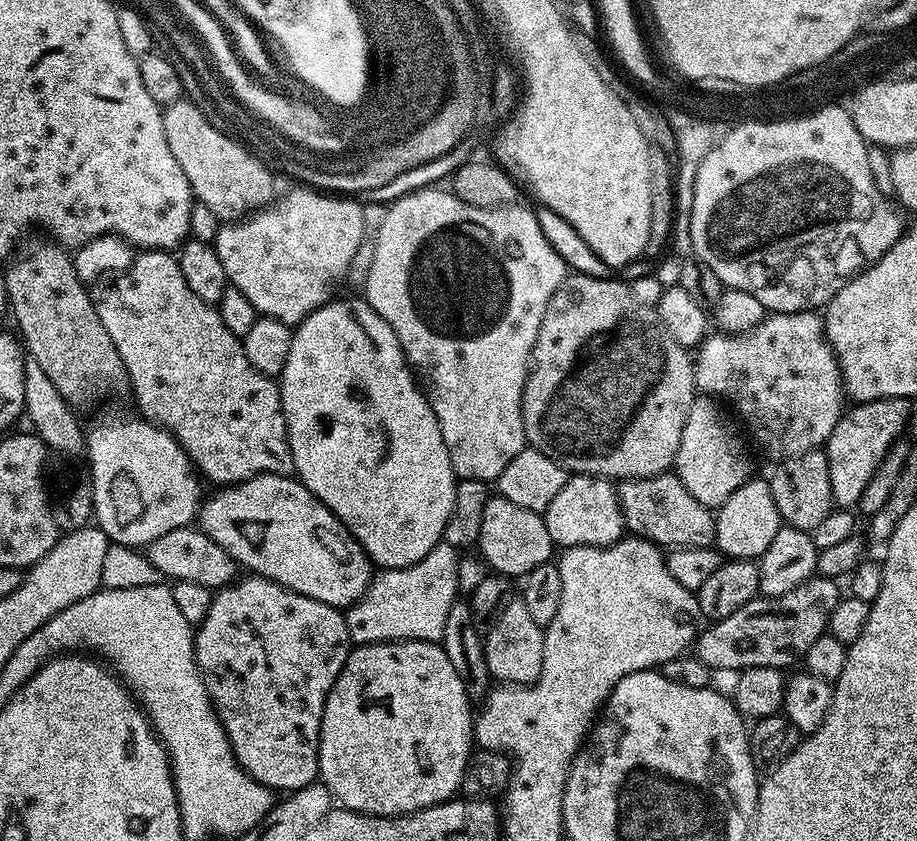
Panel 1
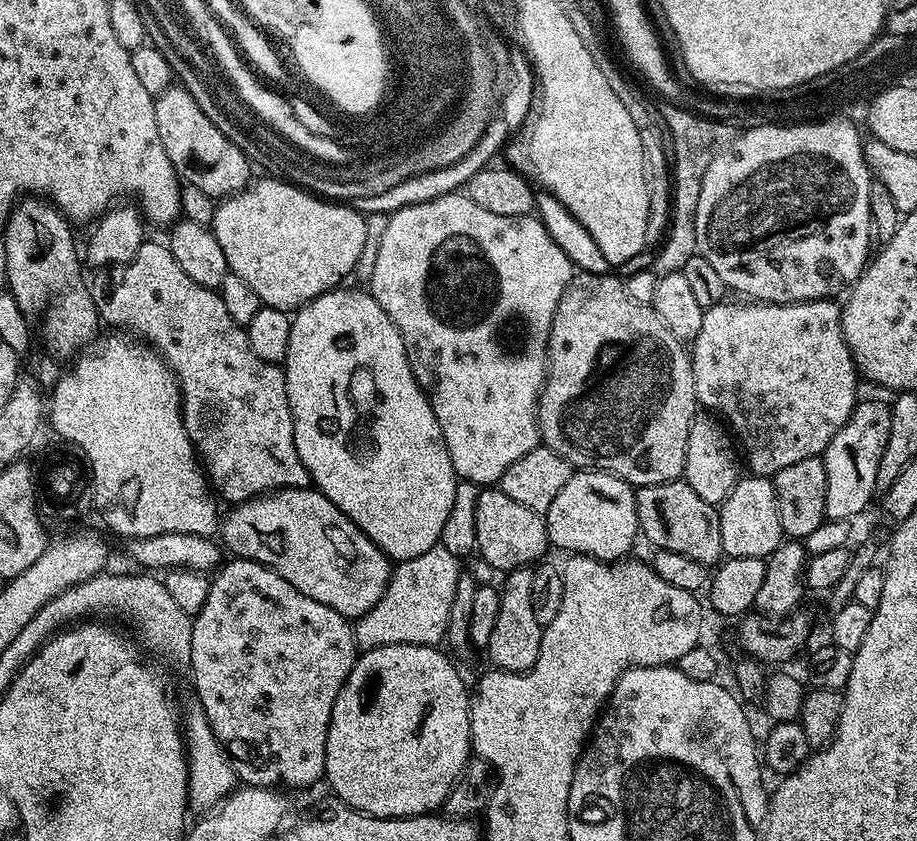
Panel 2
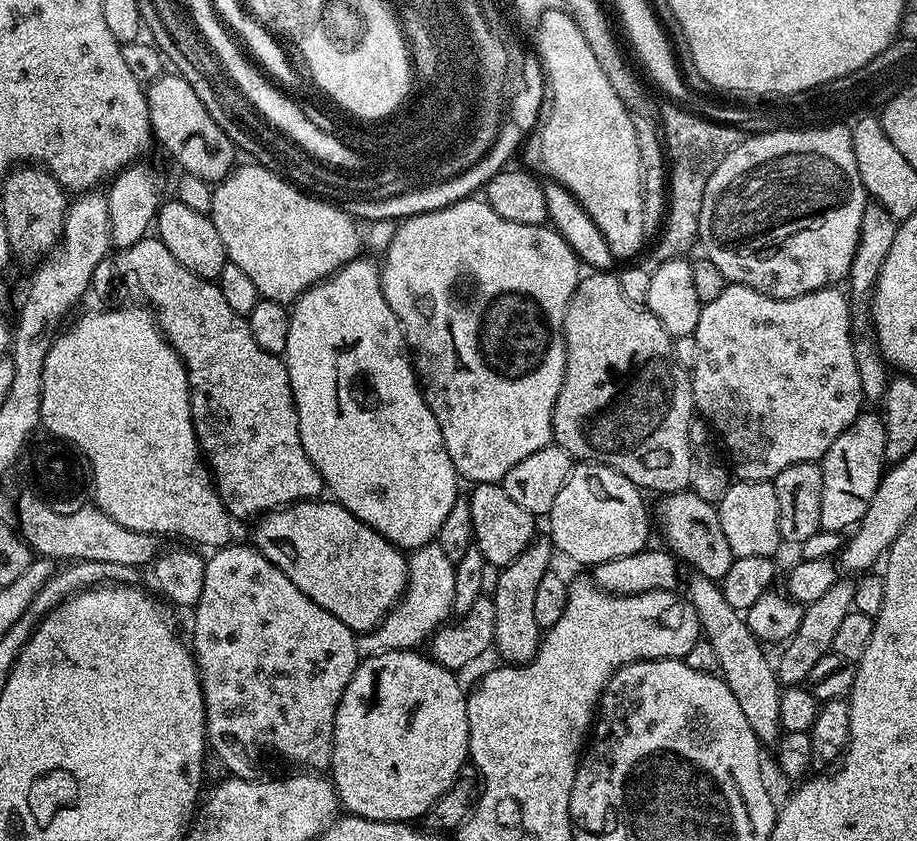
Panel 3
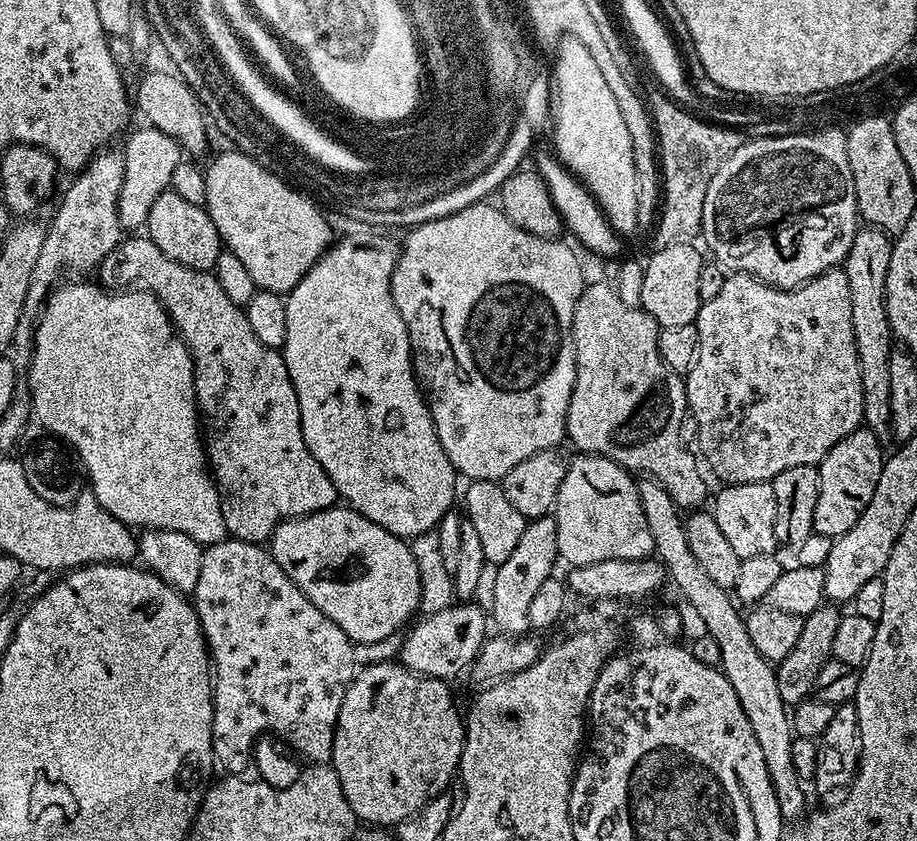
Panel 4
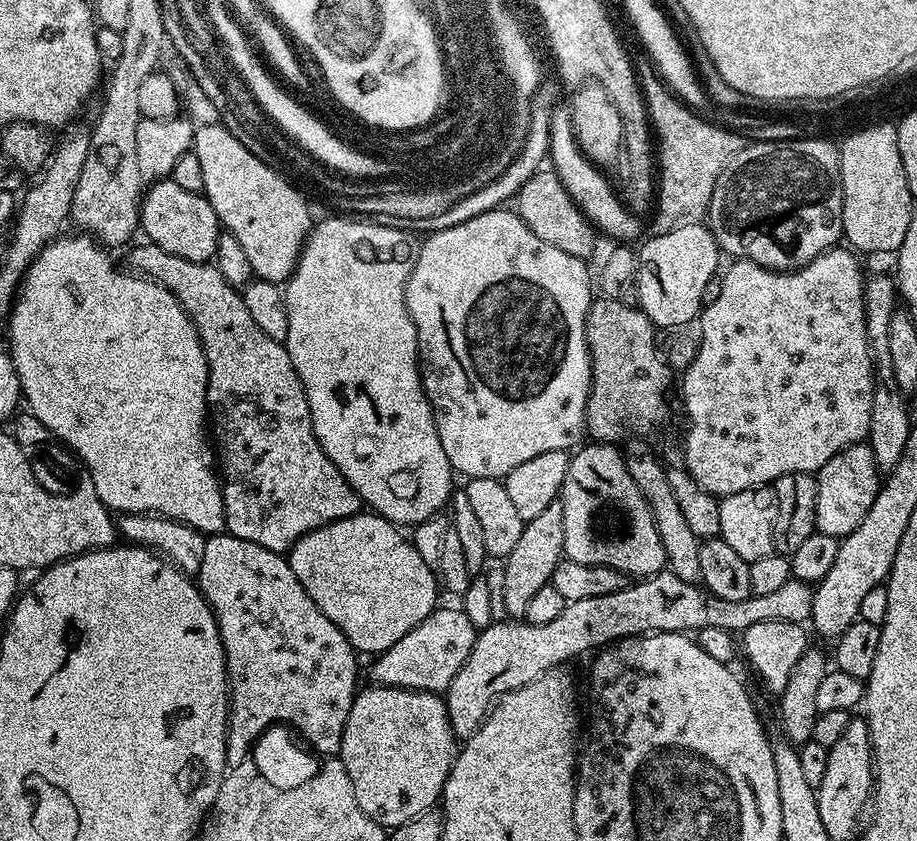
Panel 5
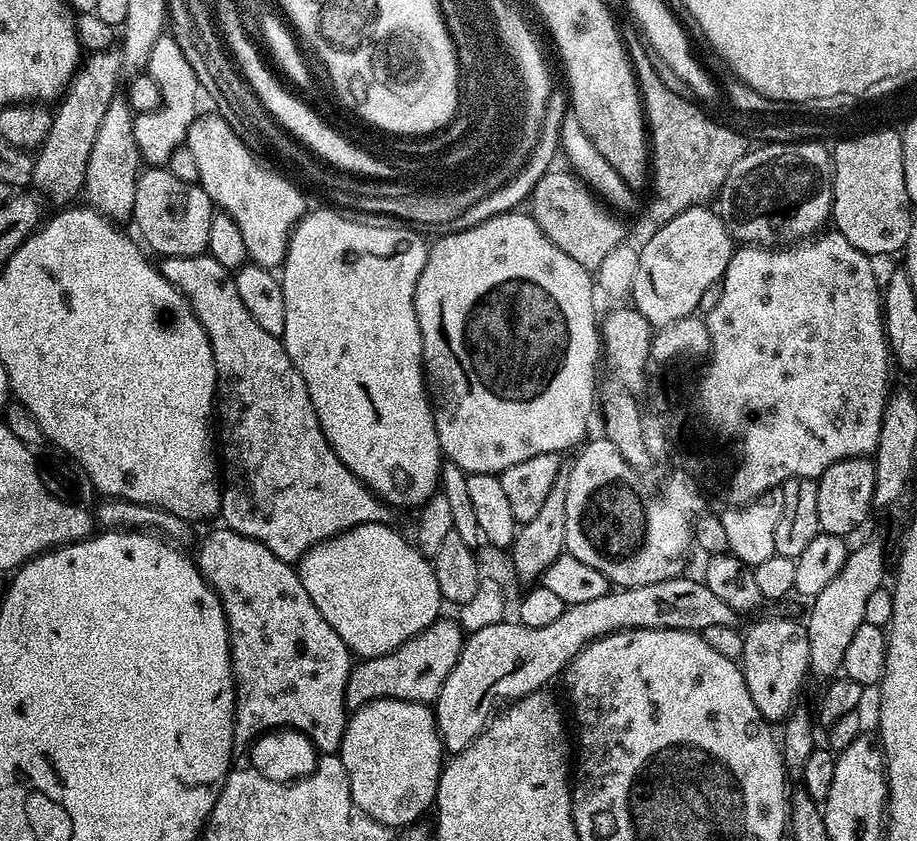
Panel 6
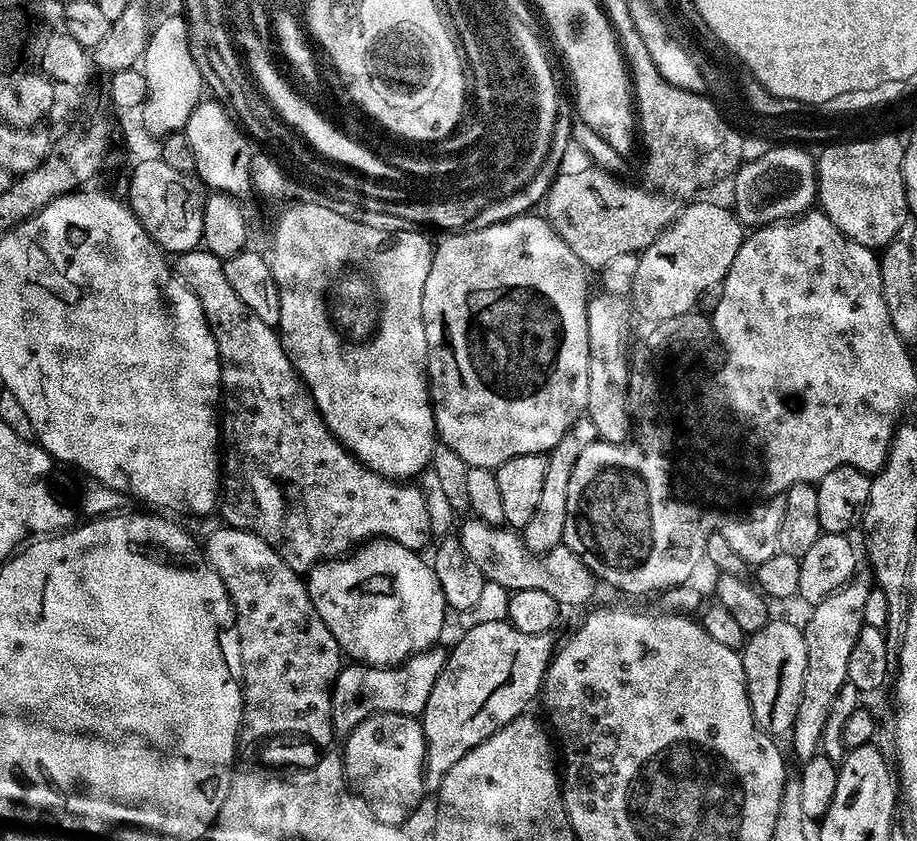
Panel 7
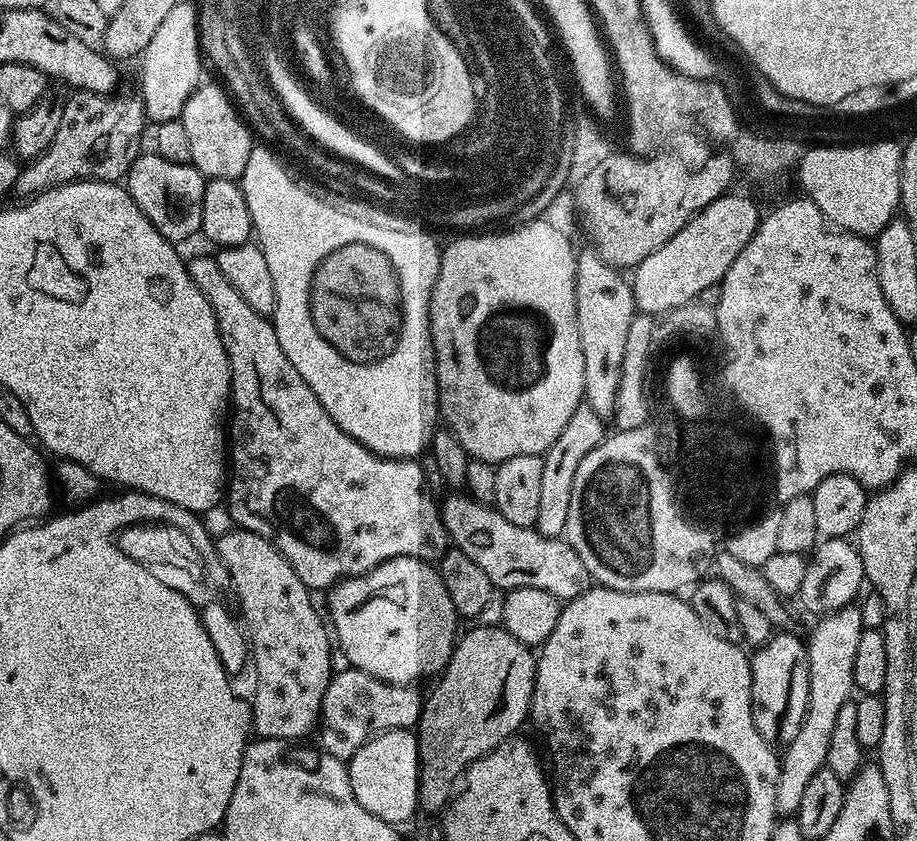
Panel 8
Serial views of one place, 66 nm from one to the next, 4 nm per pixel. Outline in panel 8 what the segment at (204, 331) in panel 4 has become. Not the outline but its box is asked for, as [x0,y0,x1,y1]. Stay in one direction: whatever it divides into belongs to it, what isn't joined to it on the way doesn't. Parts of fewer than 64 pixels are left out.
[187,256,450,590]

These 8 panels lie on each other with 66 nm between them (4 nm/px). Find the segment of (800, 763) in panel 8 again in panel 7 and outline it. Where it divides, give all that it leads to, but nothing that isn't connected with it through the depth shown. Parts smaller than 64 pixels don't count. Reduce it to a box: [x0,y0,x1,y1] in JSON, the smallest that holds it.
[790,570,874,762]

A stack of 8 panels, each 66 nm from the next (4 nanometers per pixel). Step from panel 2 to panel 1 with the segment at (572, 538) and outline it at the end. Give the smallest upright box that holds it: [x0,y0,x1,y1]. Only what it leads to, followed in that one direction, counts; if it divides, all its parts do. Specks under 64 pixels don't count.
[543,475,625,549]

